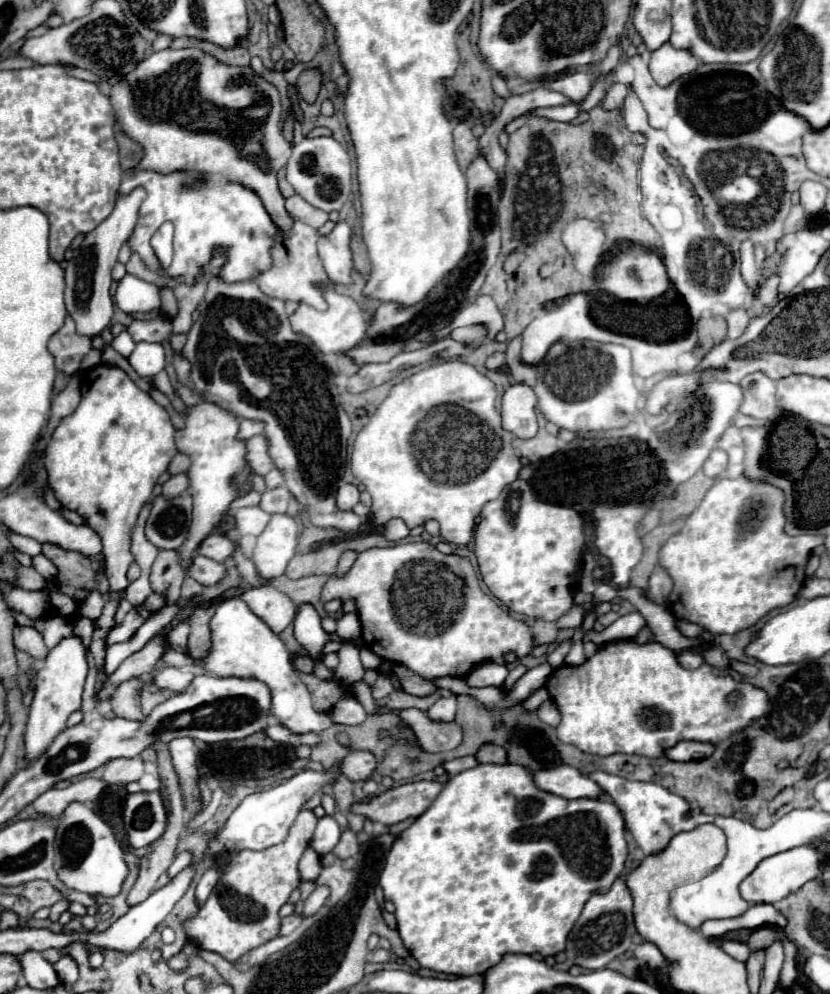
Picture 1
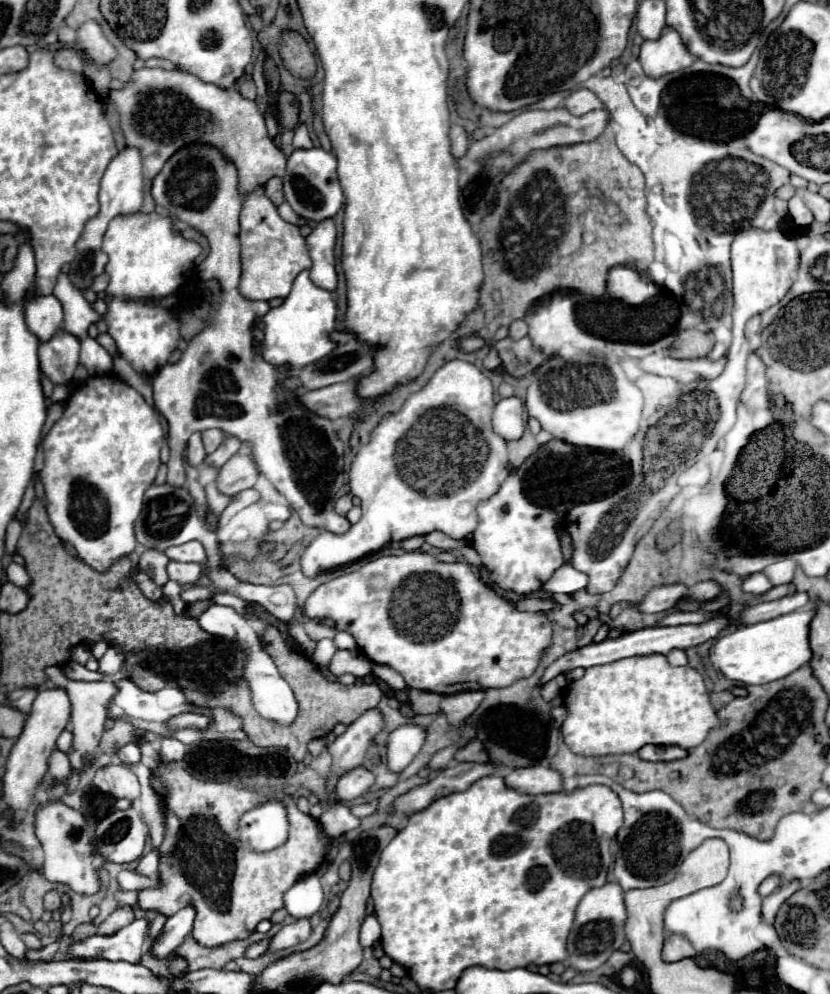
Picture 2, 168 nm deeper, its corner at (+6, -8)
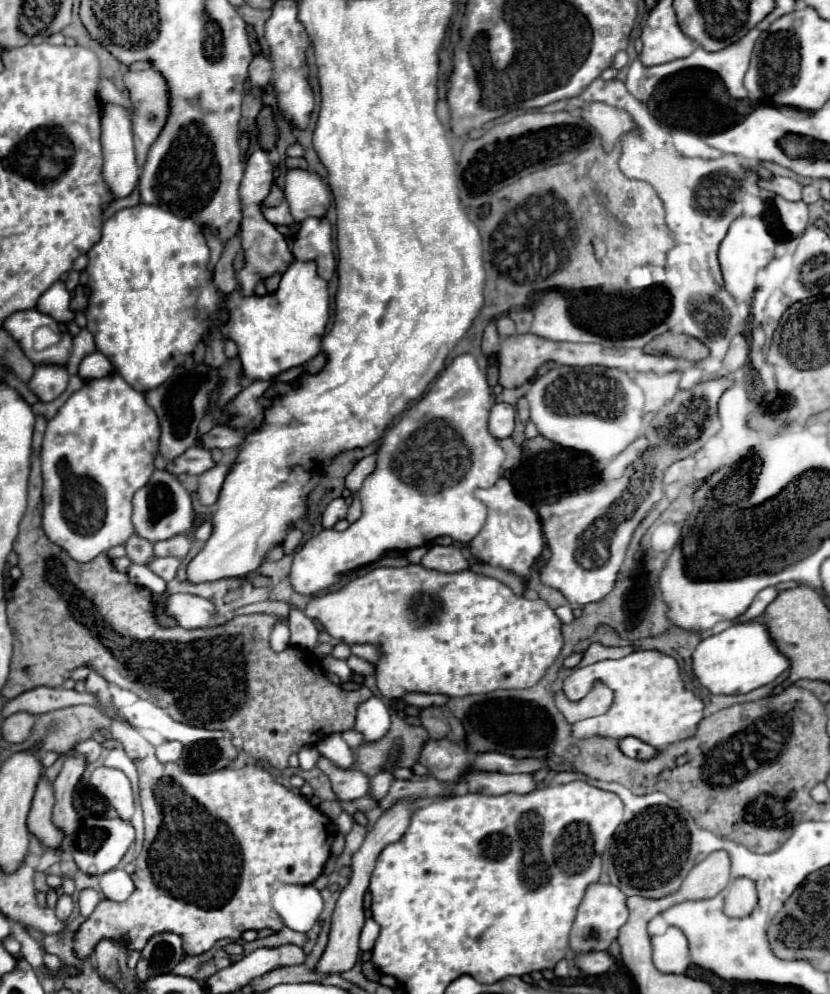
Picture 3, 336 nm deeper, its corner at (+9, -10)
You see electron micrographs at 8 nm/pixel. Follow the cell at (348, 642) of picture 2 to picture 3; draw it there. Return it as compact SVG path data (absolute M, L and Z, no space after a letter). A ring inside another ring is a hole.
M354 644L352 654L358 658L364 658L364 660L370 660L370 664L374 664L374 666L378 664L378 656L380 656L378 648L372 644Z

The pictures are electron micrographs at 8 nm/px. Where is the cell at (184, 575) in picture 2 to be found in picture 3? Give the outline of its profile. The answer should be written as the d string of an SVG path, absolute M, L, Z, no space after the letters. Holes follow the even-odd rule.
M154 556L154 560L150 560L150 564L148 564L148 568L164 580L176 578L178 566L180 566L178 558L158 558L158 556Z

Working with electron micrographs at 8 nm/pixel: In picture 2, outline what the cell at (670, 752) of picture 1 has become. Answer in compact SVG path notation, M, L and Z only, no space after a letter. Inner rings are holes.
M643 746L639 750L639 756L651 762L671 762L677 758L685 758L685 754L689 752L681 750L679 746Z

